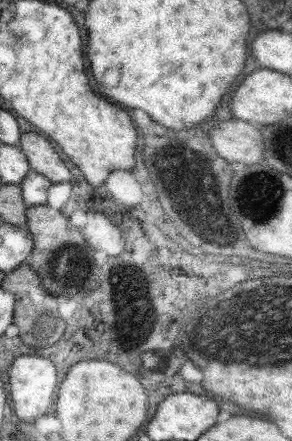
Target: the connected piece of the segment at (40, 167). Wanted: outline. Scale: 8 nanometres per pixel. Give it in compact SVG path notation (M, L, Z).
M36 133L20 135L20 151L26 157L31 170L43 175L51 184L69 181L71 175L59 155L43 137Z

